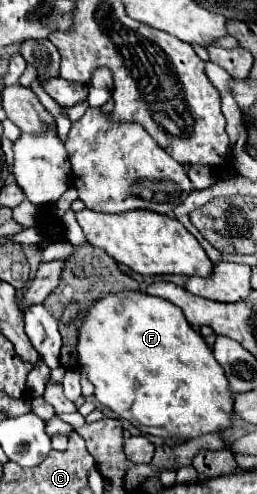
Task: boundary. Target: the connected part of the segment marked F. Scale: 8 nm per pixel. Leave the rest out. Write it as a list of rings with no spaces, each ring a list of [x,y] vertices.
[[[143,291],[107,293],[107,297],[93,301],[81,317],[77,331],[77,353],[77,367],[93,383],[95,399],[119,417],[131,421],[141,433],[193,439],[205,433],[223,431],[231,423],[233,395],[229,391],[223,367],[215,361],[203,337],[197,335],[197,331],[187,323],[181,309],[171,301],[147,295]]]

